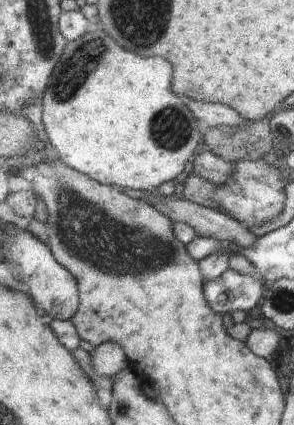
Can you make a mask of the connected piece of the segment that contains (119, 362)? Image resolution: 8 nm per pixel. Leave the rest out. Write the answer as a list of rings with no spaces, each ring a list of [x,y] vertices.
[[[104,343],[94,347],[89,352],[92,370],[98,376],[116,376],[124,368],[129,368],[129,360],[124,354],[124,348],[120,344]]]

